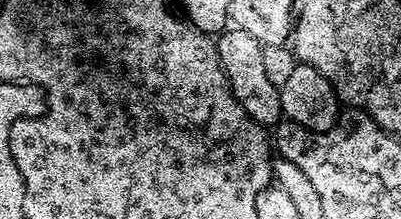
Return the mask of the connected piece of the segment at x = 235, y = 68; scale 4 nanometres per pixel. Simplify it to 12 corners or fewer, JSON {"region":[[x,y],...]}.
{"region":[[247,30],[216,36],[235,101],[261,127],[283,119],[263,46]]}

